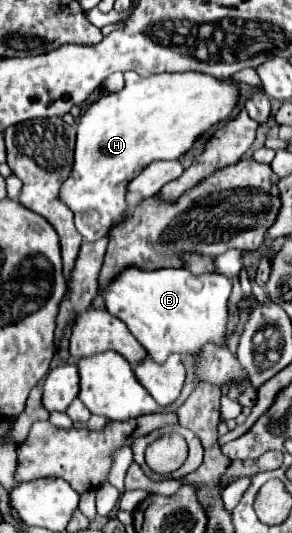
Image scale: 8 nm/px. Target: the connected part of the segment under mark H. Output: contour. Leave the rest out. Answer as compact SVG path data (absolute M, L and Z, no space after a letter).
M164 72L164 74L126 74L126 84L120 92L104 94L96 100L78 120L76 152L70 178L60 188L60 200L72 210L76 230L88 240L94 242L102 238L110 224L120 220L126 212L126 188L132 178L136 178L150 162L158 158L180 158L184 156L194 142L206 134L218 122L230 120L232 110L240 100L240 86L234 80L218 80L204 72Z

